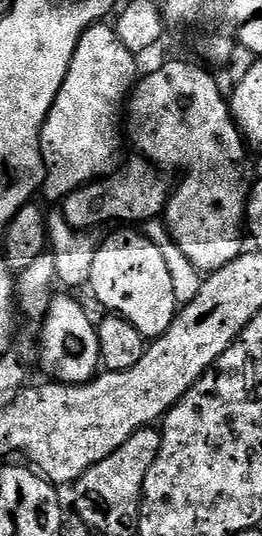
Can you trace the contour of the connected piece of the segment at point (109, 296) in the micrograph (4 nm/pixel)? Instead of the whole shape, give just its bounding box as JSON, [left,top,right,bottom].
[88,231,179,342]

